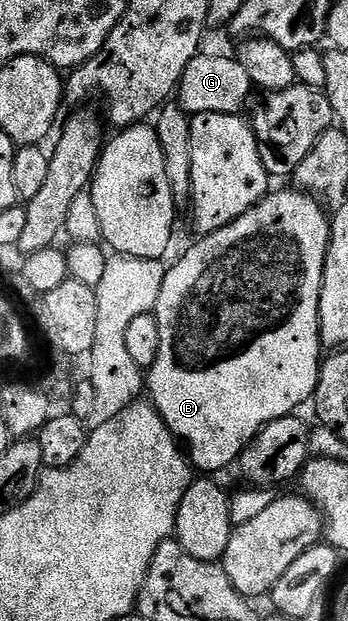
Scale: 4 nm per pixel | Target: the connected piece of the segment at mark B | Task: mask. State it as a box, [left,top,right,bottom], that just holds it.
[146,189,332,472]

